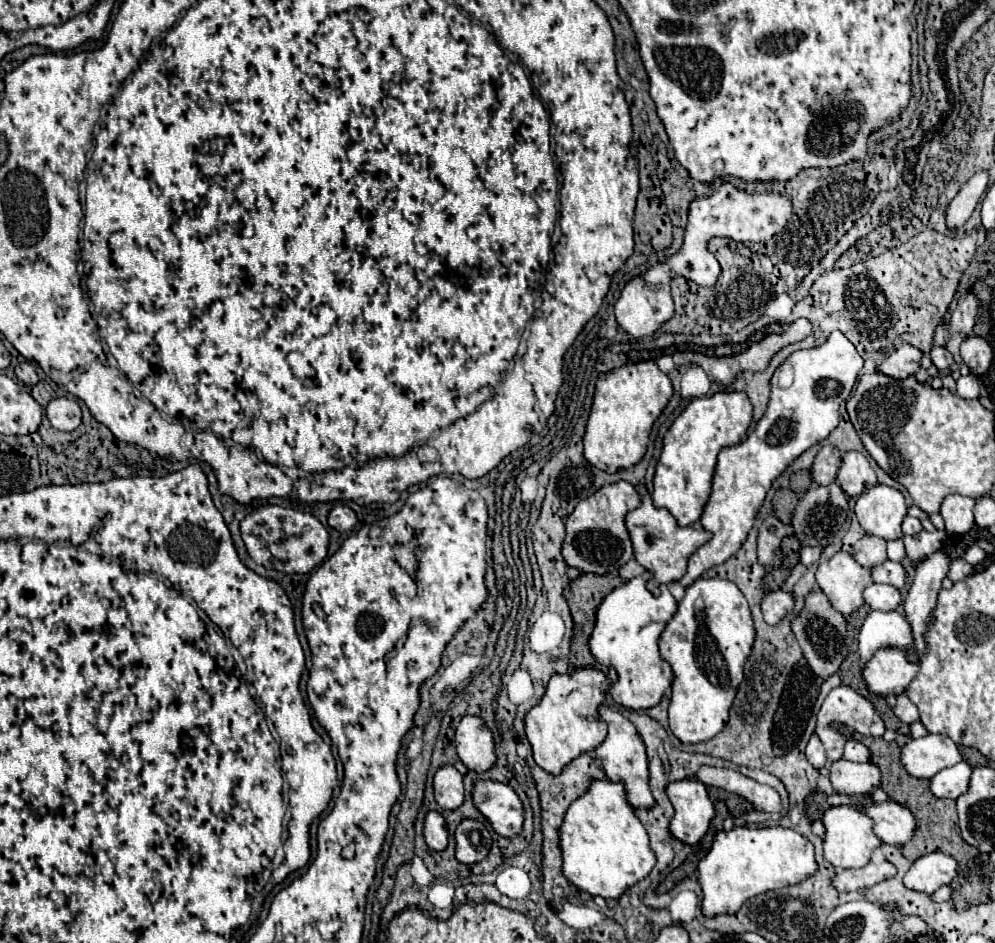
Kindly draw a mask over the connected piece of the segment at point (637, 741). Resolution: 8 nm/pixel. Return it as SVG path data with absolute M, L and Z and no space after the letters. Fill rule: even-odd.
M601 706L599 716L607 724L609 734L607 734L605 742L595 750L595 756L603 760L603 770L605 770L607 778L611 782L621 782L625 786L627 800L633 808L637 808L637 810L653 808L655 800L653 800L651 790L649 790L649 760L647 760L645 744L643 744L639 732L635 730L635 726L623 714L611 710L609 706Z

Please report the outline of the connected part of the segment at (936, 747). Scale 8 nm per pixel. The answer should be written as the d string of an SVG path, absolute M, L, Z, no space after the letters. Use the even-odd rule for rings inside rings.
M927 734L917 740L909 740L901 748L901 762L905 770L915 778L933 778L939 770L961 762L957 744L939 734Z

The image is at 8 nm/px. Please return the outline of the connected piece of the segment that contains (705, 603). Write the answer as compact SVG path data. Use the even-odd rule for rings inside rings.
M699 578L687 588L677 614L669 620L659 640L661 658L671 664L675 674L669 726L683 744L711 740L725 728L753 640L755 626L749 604L731 580ZM701 630L705 630L705 638L701 638Z

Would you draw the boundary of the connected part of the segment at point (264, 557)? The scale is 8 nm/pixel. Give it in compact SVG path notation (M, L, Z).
M261 506L247 514L241 522L241 538L247 546L249 556L267 568L279 570L279 572L311 572L315 566L319 566L329 548L329 532L325 526L307 512L282 506Z

